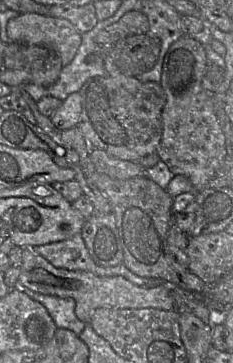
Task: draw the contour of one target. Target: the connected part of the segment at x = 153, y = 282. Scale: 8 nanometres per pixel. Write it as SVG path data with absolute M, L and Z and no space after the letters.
M81 233L59 242L31 247L32 251L50 262L56 268L72 271L87 271L98 276L122 276L139 286L156 286L163 283L161 279L140 277L123 264L103 267L91 258Z

